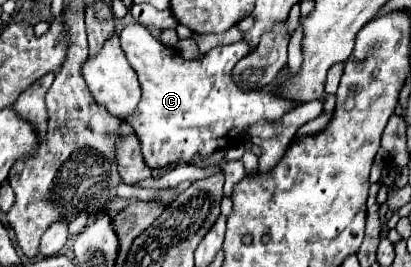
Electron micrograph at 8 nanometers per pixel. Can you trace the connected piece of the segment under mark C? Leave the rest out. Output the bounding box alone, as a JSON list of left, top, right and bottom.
[119,22,295,168]

